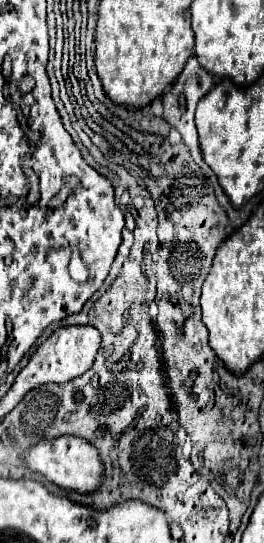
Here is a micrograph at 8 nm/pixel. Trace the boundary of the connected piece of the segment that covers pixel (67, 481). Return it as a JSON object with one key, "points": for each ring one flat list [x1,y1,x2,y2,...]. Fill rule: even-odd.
{"points":[[58,436,52,440,40,440,36,446,24,450,20,456,24,466,30,472,40,472,48,482,66,488,66,490,78,490,78,492,94,492,100,484,102,476,102,462,92,444,88,444,82,438,74,436]]}

